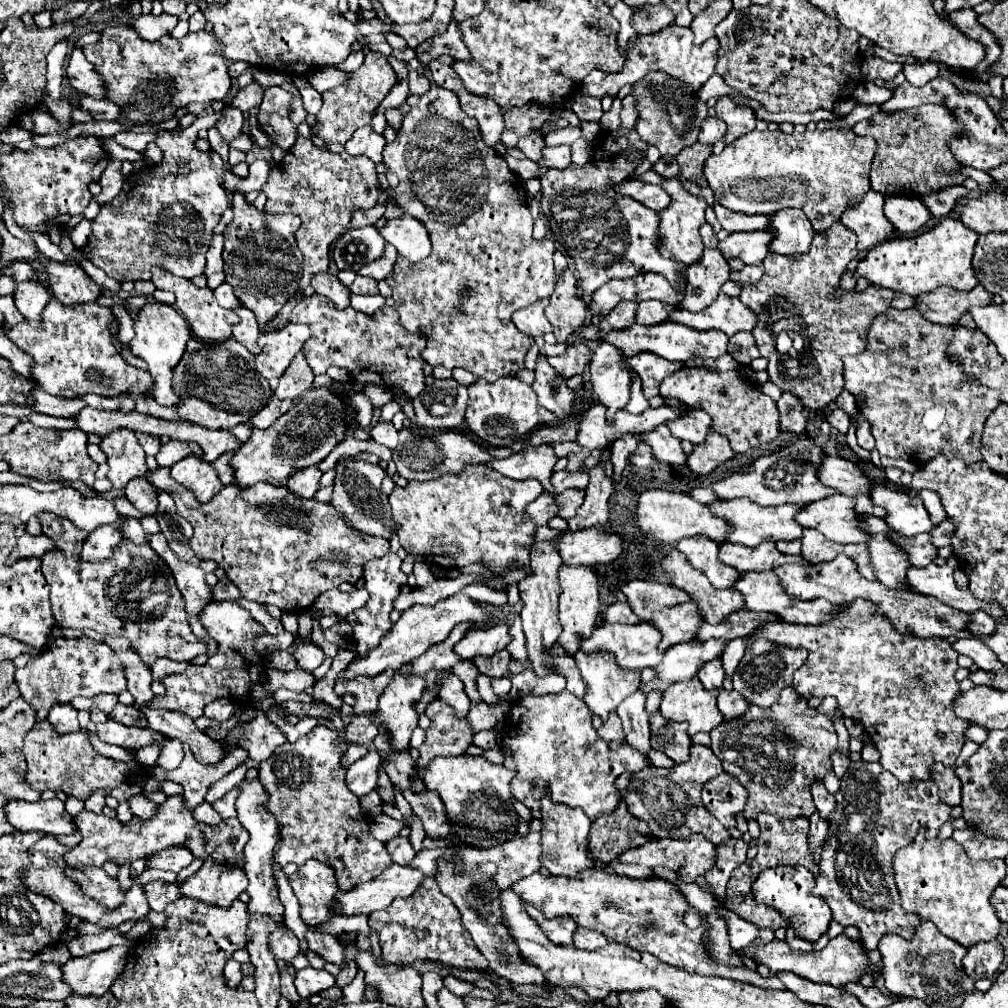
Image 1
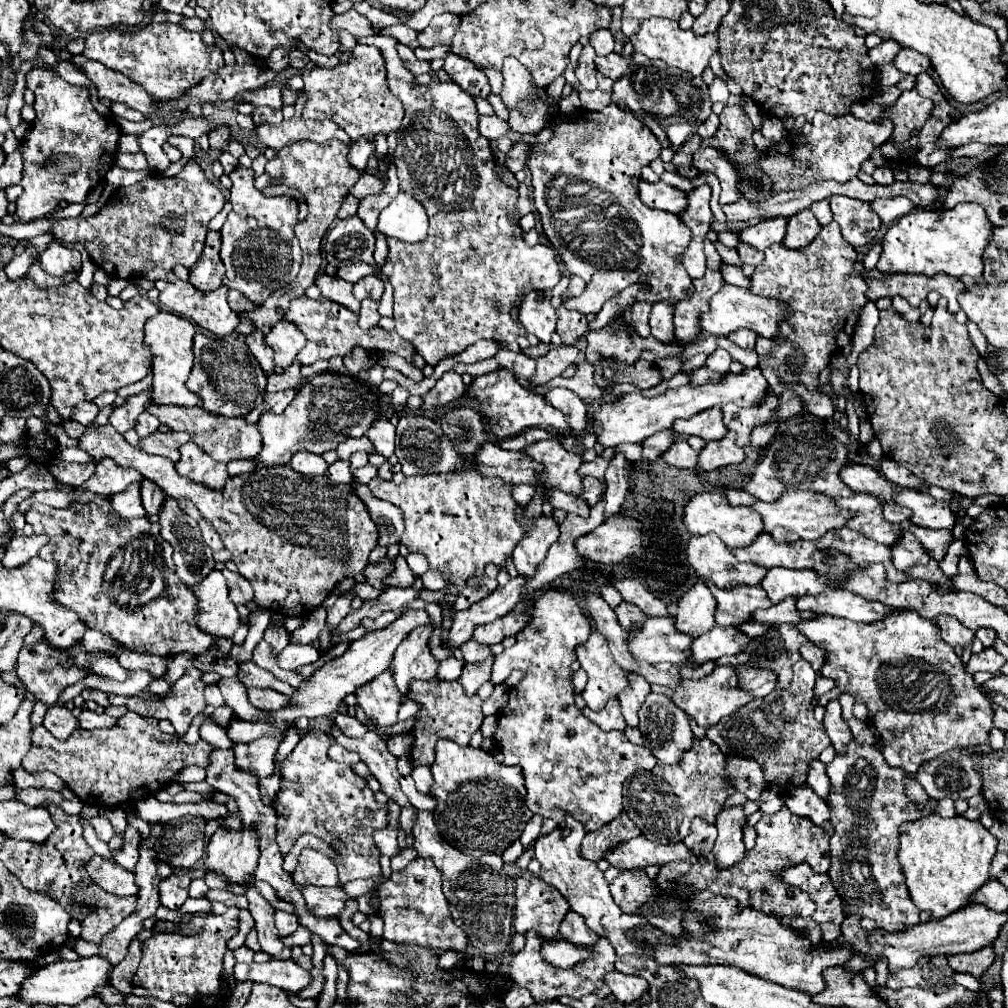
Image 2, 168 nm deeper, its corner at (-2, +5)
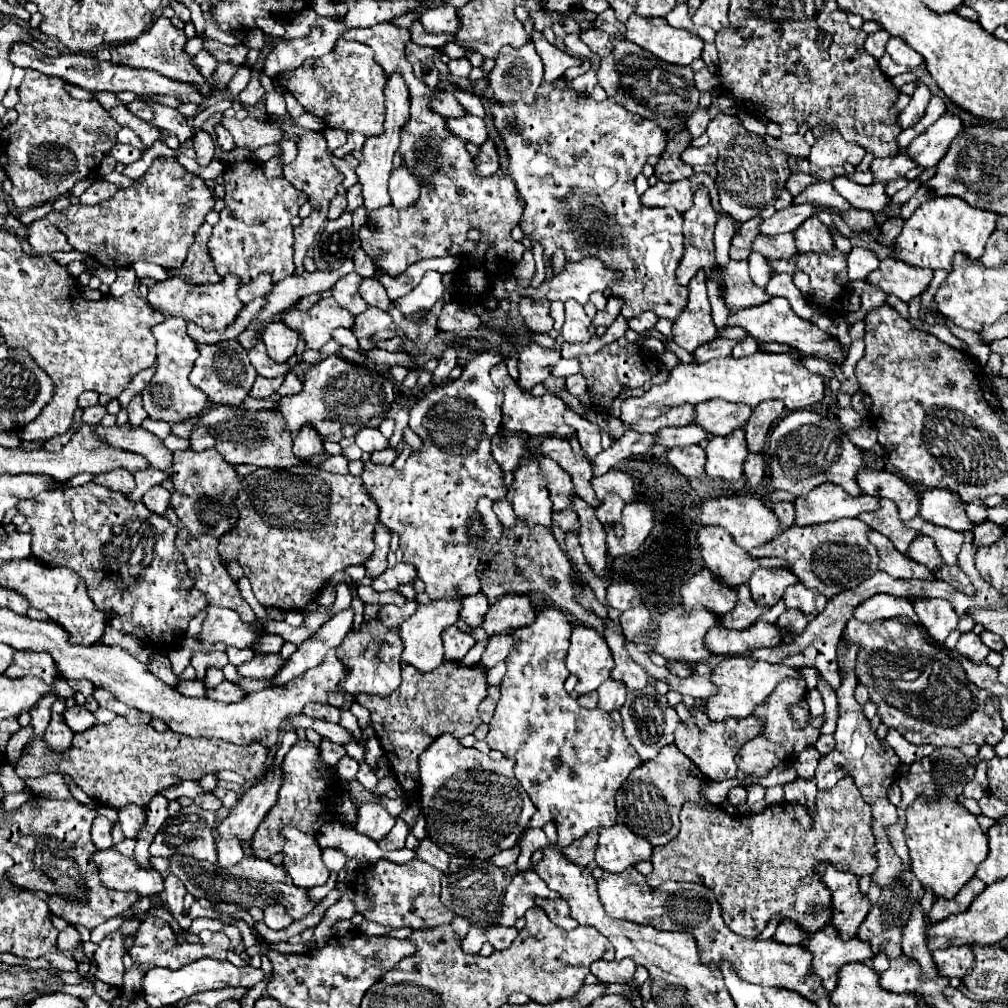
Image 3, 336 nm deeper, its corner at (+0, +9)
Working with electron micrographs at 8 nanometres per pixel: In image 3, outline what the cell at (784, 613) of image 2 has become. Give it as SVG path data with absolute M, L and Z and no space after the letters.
M796 584L792 588L788 588L784 592L784 604L786 608L794 608L794 610L800 610L808 622L814 620L826 606L826 596L822 596L820 592L816 590L808 590L804 584Z

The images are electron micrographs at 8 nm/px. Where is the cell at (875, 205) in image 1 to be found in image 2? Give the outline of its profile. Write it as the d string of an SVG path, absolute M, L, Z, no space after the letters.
M830 196L828 198L834 222L840 224L842 236L854 248L868 246L878 238L880 218L870 210L868 202L854 200L848 196Z

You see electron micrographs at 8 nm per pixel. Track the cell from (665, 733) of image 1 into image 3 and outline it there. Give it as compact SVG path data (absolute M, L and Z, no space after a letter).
M648 684L644 690L628 692L628 698L626 698L620 714L622 714L624 734L632 742L632 746L636 748L636 752L640 754L642 760L654 760L664 746L674 742L674 732L680 724L680 718L678 718L676 710L668 704L666 696L660 696L654 686Z

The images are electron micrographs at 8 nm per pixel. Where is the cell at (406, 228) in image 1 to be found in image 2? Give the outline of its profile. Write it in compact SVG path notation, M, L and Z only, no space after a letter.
M400 190L398 196L380 212L378 230L404 242L420 242L428 232L426 210L416 198Z

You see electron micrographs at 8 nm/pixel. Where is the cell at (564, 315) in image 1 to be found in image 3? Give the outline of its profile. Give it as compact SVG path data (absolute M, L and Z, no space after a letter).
M567 300L565 306L565 322L562 336L566 342L588 342L590 340L590 324L592 320L586 316L582 304L575 300Z

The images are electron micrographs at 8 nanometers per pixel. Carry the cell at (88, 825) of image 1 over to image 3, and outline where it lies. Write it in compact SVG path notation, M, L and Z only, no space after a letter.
M98 816L92 824L92 842L98 850L106 850L106 848L112 848L114 842L112 842L112 836L110 836L110 830L112 830L112 822L104 816Z

